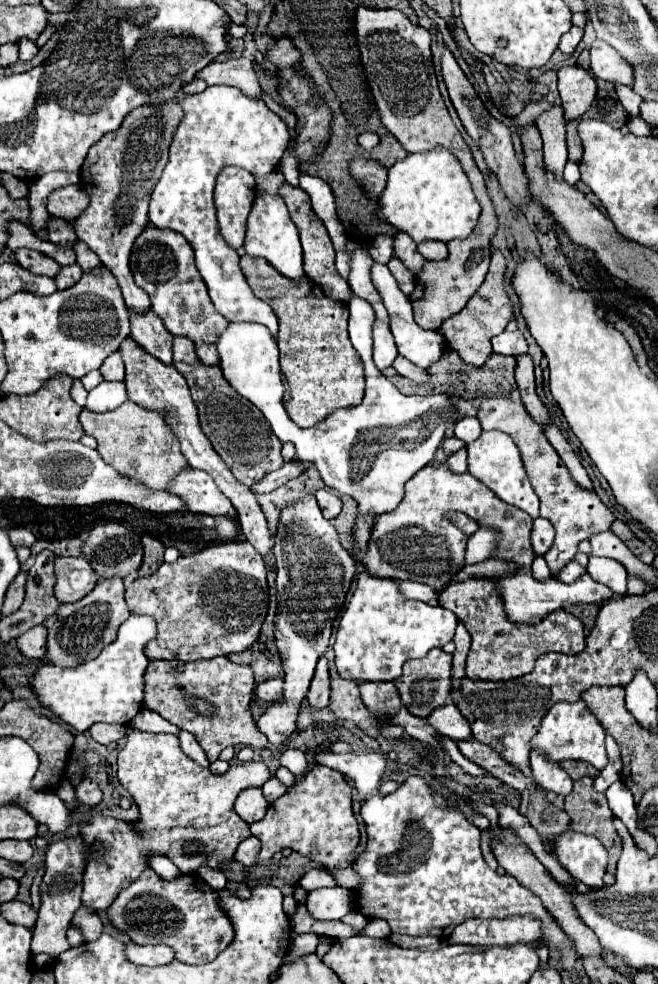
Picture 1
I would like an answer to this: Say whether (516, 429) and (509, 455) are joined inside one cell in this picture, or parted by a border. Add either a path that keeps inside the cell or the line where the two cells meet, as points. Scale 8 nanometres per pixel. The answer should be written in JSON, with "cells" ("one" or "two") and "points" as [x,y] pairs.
{"cells":"two","points":[[483,431],[501,430],[508,434],[521,450],[526,474],[530,479],[534,492],[536,492],[539,498],[539,517]]}

